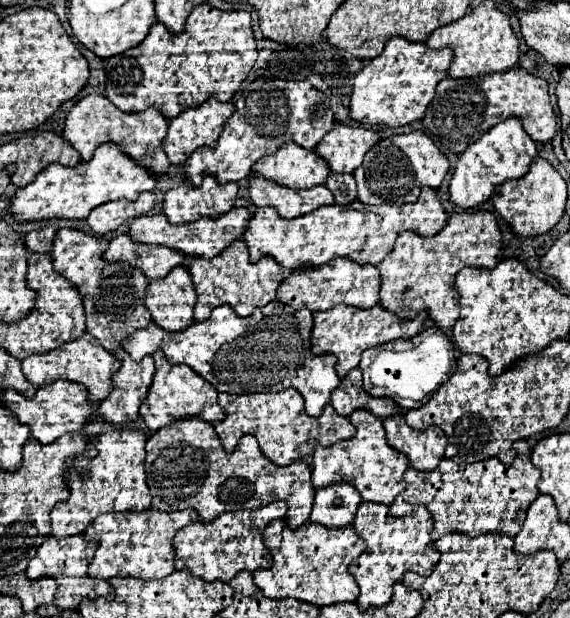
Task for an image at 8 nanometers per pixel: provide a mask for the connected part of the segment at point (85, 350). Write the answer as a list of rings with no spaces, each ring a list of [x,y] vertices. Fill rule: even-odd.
[[[84,332],[78,340],[64,342],[56,350],[50,350],[46,354],[32,354],[22,360],[22,372],[28,378],[28,382],[32,382],[36,388],[42,384],[50,384],[58,378],[64,378],[70,382],[80,382],[86,386],[88,402],[92,402],[92,404],[102,402],[106,398],[106,394],[110,394],[110,390],[112,390],[110,376],[118,368],[120,368],[120,360],[114,354],[110,354],[108,350],[104,350],[98,344],[98,340],[94,336],[90,336],[88,332]]]

